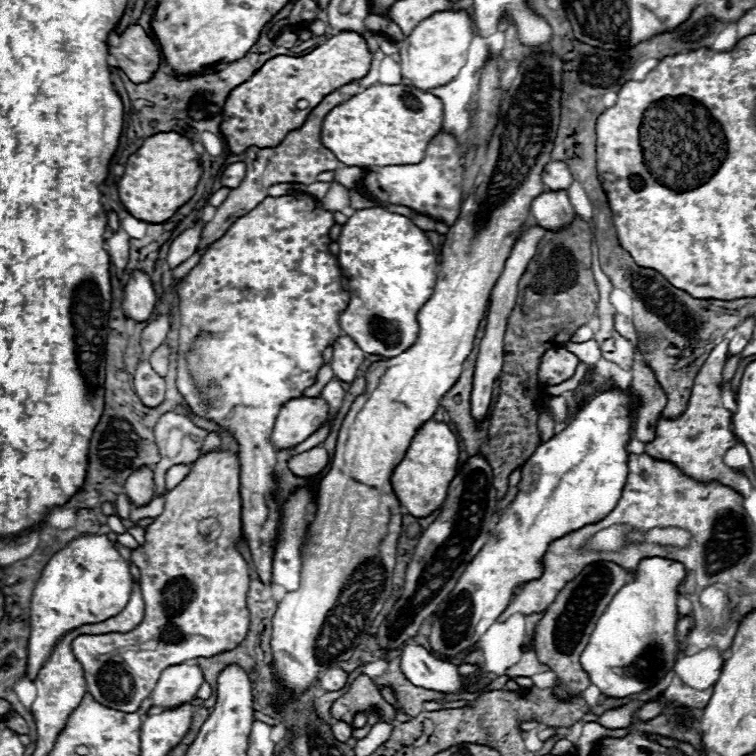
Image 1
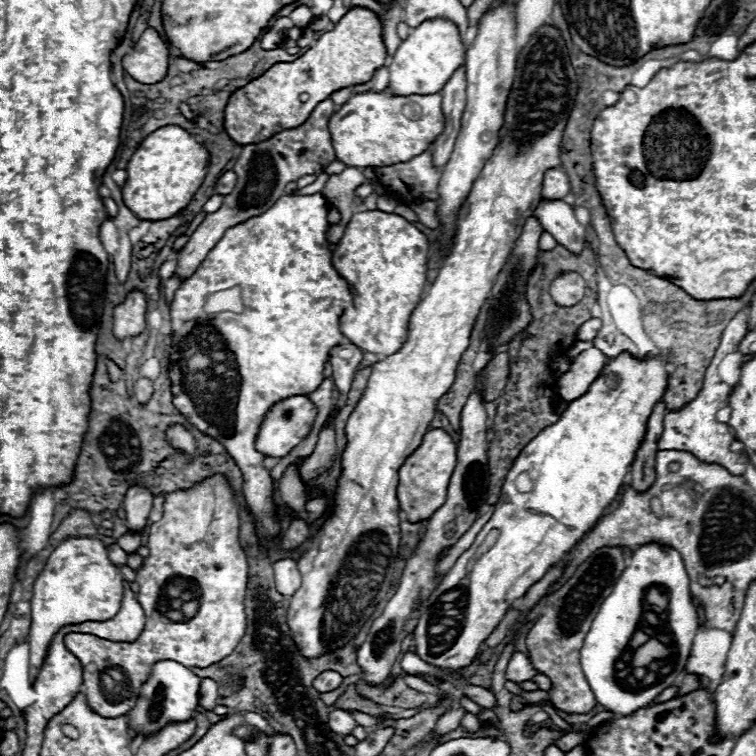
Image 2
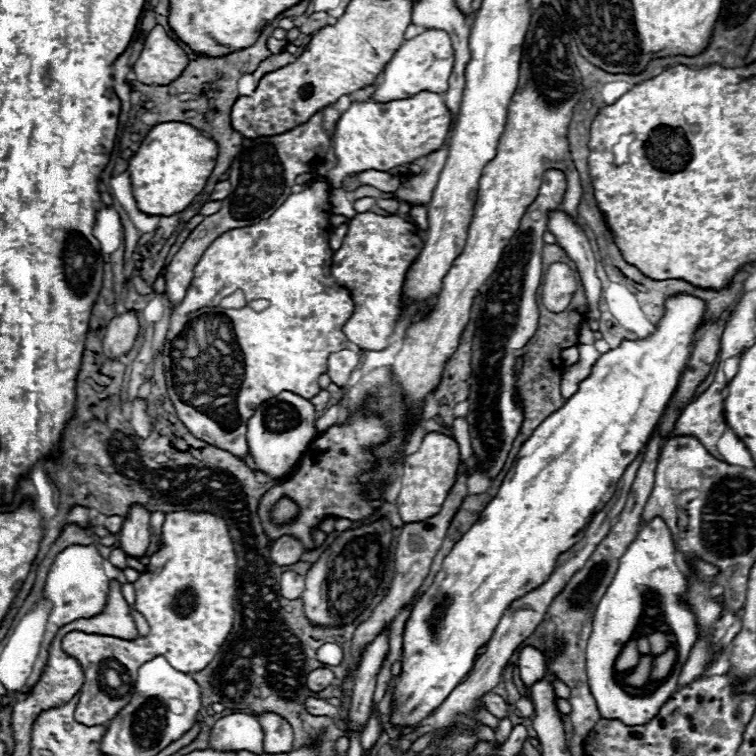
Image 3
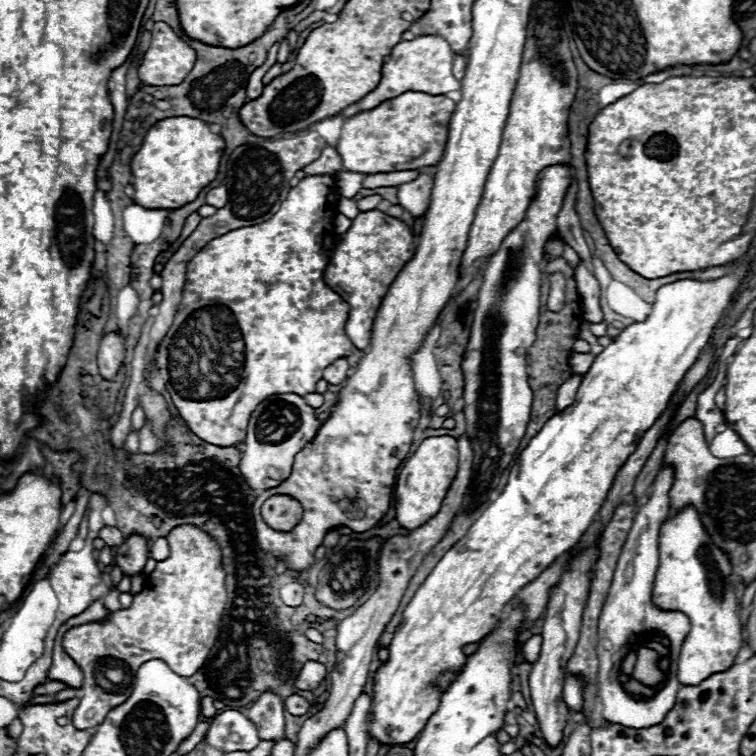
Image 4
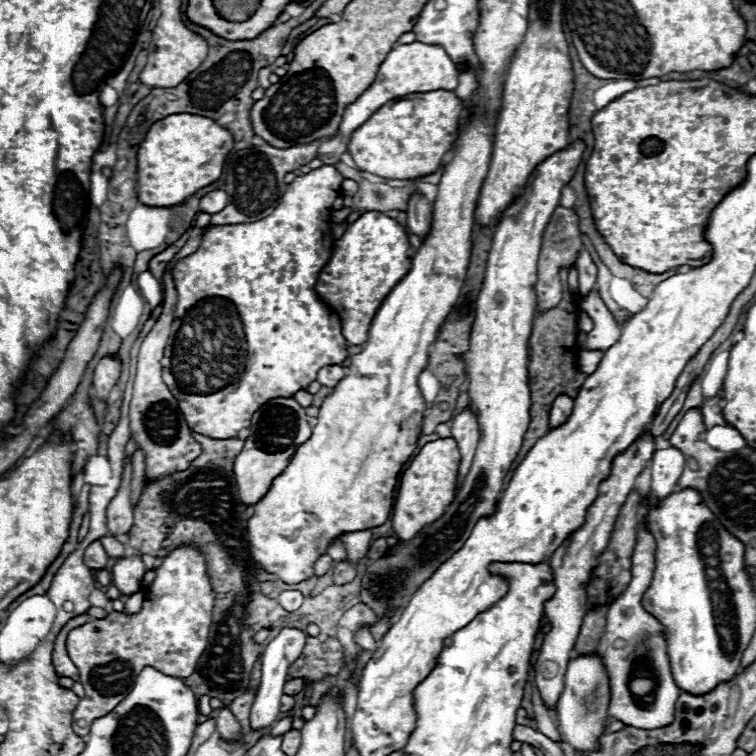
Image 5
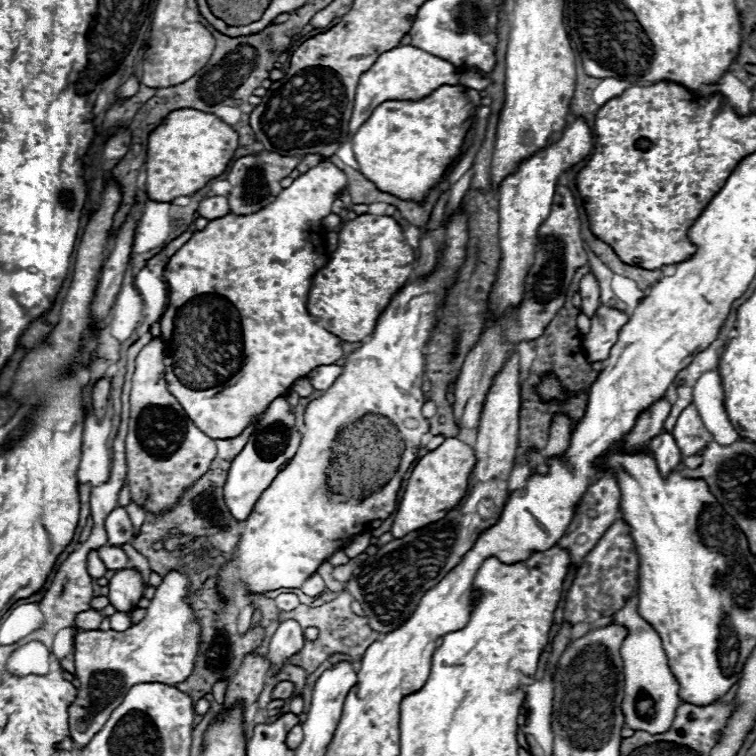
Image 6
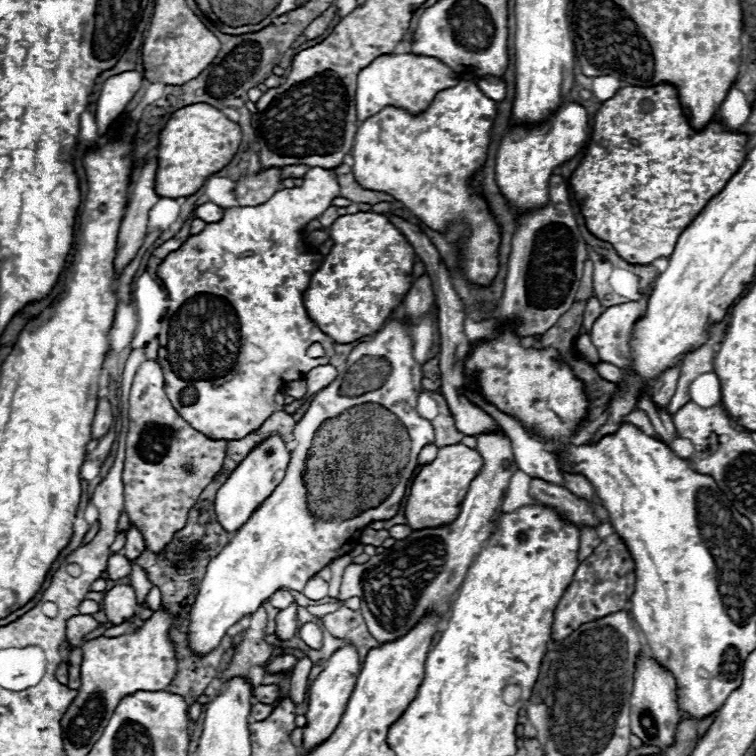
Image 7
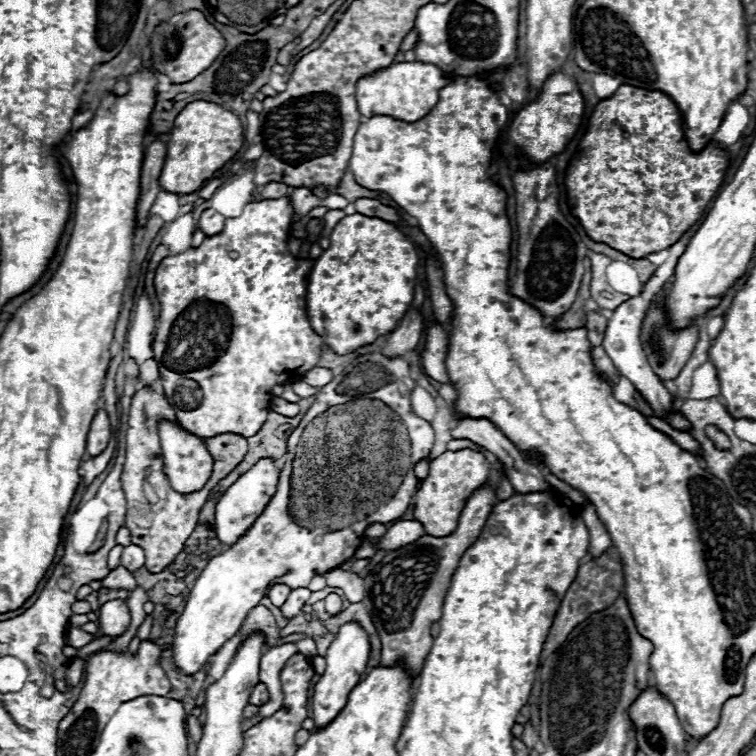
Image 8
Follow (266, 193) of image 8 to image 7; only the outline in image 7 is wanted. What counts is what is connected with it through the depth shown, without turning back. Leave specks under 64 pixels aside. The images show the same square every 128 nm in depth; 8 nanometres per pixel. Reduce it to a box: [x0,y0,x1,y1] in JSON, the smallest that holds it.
[280,166,308,184]

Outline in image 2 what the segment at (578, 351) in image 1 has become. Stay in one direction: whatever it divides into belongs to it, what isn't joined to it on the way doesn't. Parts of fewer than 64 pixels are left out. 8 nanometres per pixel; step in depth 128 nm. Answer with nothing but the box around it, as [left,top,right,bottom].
[558,348,606,402]

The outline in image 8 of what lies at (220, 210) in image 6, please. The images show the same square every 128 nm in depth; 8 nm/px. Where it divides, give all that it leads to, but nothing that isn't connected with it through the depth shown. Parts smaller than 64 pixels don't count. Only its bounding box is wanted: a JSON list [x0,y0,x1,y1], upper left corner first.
[198,208,224,236]

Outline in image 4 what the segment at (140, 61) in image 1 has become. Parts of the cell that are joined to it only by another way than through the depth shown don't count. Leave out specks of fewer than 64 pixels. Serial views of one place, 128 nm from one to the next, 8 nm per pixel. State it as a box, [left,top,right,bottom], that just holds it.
[138,22,196,86]

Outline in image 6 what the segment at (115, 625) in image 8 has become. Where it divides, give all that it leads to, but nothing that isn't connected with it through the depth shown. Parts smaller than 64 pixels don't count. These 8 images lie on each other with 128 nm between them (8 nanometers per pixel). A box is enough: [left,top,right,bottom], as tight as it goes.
[108,568,144,612]

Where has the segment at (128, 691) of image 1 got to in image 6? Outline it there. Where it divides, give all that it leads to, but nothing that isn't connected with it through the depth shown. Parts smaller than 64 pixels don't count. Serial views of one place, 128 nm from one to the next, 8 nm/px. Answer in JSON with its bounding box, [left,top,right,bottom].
[68,572,200,750]

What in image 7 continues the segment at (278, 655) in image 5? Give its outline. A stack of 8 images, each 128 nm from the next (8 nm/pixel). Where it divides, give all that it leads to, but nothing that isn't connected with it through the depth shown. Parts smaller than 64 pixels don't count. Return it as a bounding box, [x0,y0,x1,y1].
[276,600,298,640]

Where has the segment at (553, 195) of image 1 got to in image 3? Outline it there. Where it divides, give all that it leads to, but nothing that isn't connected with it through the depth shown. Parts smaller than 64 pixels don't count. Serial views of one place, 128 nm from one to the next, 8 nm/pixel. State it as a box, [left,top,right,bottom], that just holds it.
[548,210,602,320]

